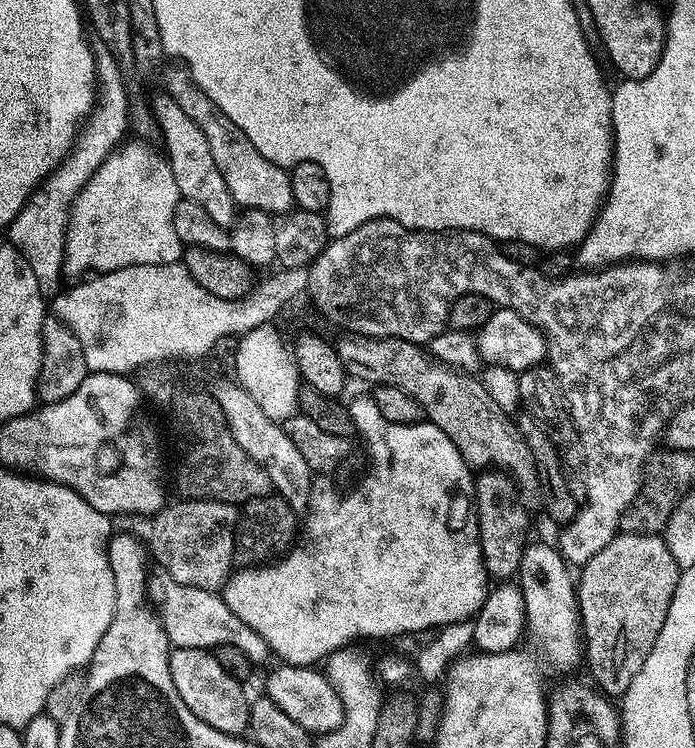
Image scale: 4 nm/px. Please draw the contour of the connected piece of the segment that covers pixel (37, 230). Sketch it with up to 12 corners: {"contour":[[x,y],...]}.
{"contour":[[97,43],[98,105],[6,229],[45,298],[72,207],[130,128],[125,73]]}

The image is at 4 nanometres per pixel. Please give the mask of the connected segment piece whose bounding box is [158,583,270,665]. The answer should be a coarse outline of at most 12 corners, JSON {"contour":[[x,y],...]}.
{"contour":[[174,583],[158,604],[172,648],[233,644],[253,665],[268,643],[223,595]]}

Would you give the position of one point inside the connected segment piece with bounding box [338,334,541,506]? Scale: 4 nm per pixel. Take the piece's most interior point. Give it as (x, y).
(460, 405)

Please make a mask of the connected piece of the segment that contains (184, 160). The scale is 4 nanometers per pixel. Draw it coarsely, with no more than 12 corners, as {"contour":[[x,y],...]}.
{"contour":[[190,118],[163,125],[181,197],[231,229],[238,205]]}

